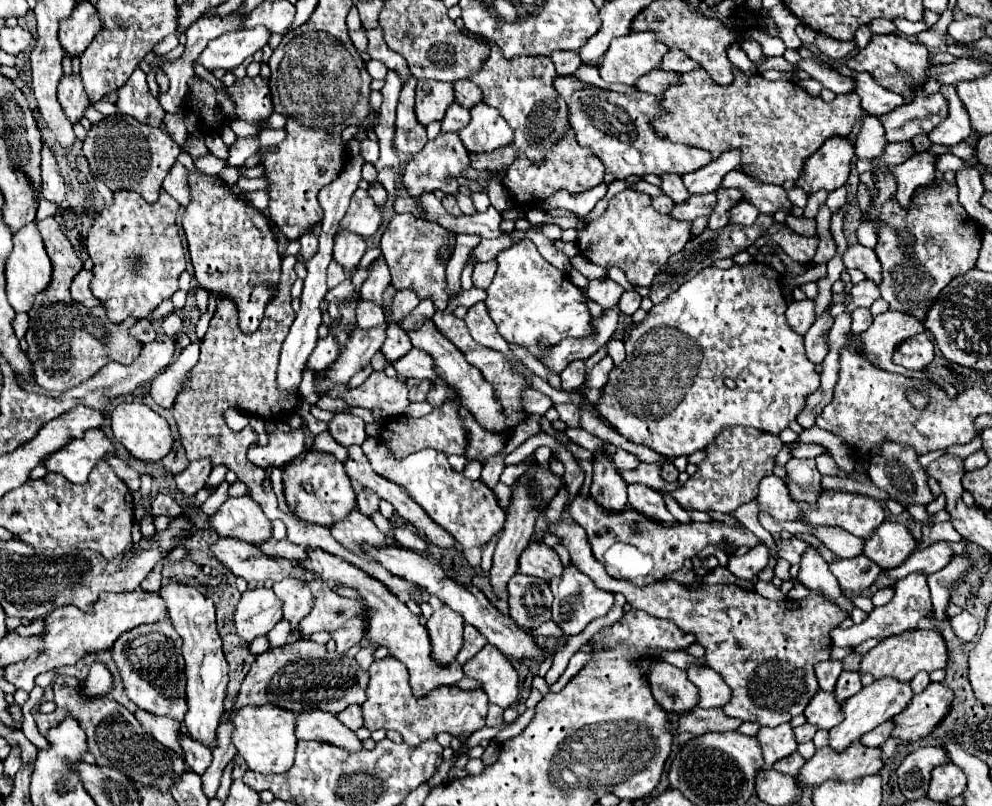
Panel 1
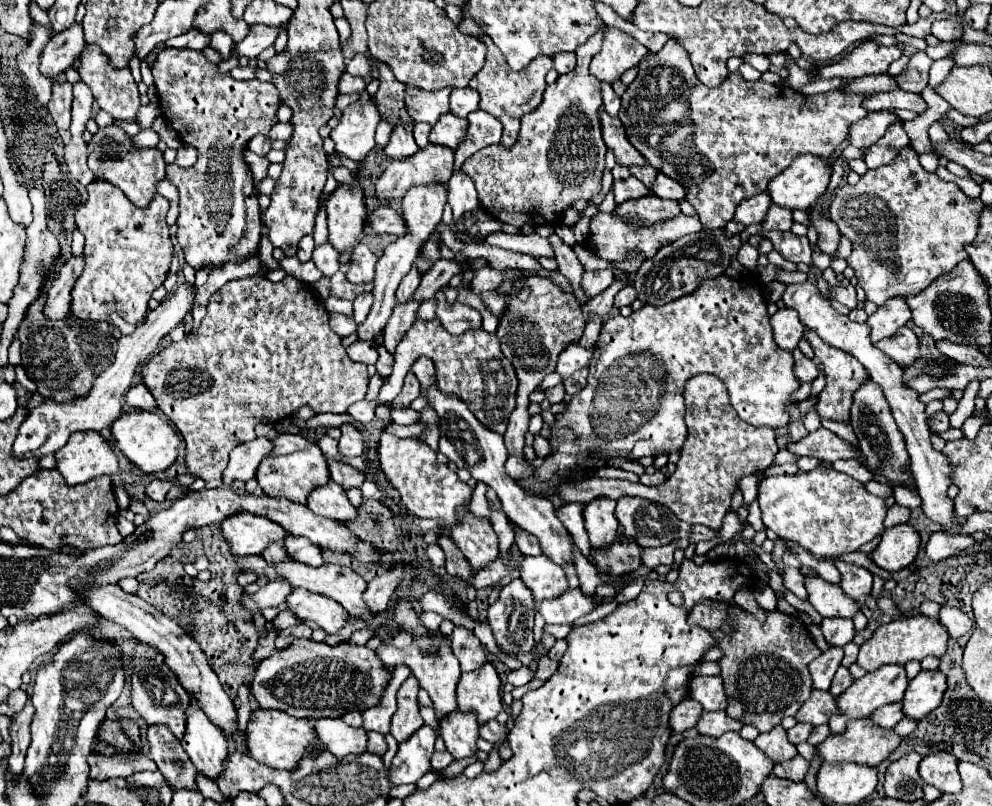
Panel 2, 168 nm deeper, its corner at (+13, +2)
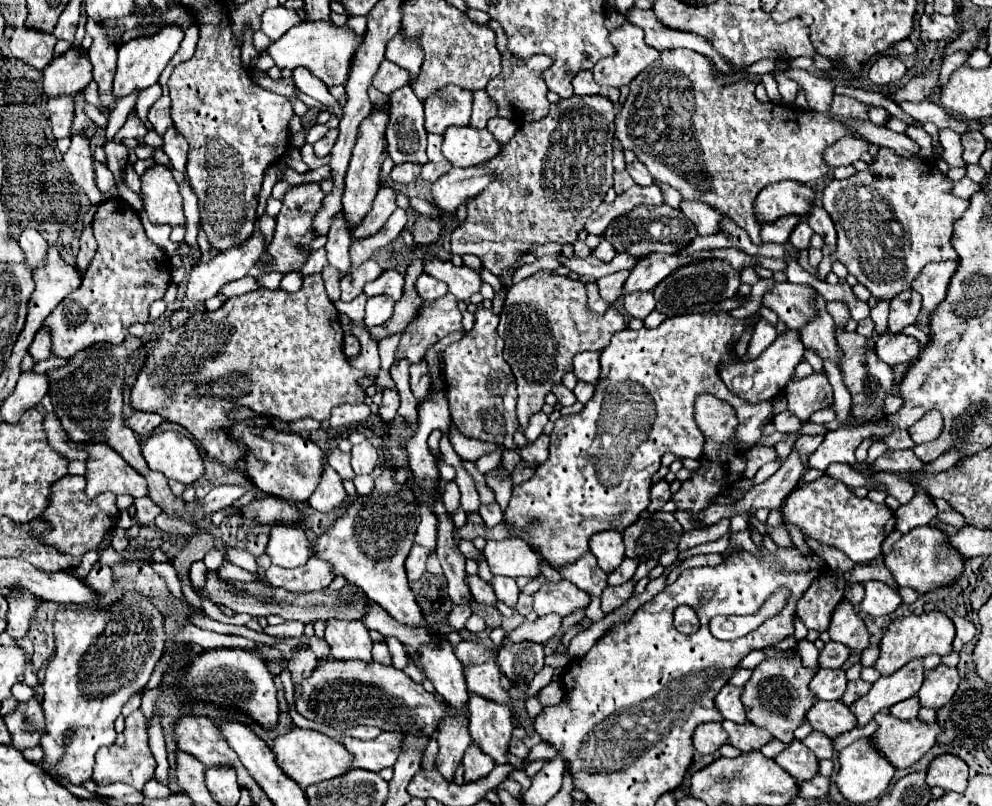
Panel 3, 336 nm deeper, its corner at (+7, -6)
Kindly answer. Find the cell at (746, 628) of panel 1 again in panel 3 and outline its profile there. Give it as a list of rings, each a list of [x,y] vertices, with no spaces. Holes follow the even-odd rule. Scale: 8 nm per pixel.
[[[766,651],[766,661],[754,669],[752,679],[744,685],[742,703],[748,713],[748,721],[756,727],[768,729],[776,739],[790,743],[794,739],[794,729],[800,727],[806,719],[806,711],[814,705],[814,697],[808,689],[814,673],[802,667],[800,657],[784,659],[786,651]]]

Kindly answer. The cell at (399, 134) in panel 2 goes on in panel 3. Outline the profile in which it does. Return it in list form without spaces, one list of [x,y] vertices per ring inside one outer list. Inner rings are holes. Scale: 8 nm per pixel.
[[[404,163],[404,165],[396,165],[392,169],[392,181],[396,183],[414,183],[416,177],[420,175],[420,165],[414,165],[414,163]]]

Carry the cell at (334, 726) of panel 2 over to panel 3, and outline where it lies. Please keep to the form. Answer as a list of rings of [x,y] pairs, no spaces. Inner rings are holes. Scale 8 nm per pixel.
[[[384,731],[380,737],[372,741],[360,741],[346,737],[342,743],[354,755],[354,767],[366,771],[382,771],[386,767],[394,767],[398,755],[402,753],[406,733],[400,731]]]

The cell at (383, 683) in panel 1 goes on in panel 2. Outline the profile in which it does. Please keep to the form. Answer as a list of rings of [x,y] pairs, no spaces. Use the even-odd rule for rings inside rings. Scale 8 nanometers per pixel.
[[[450,713],[446,721],[438,721],[440,737],[446,743],[446,751],[454,759],[464,759],[474,755],[476,739],[478,739],[478,721],[474,713]]]

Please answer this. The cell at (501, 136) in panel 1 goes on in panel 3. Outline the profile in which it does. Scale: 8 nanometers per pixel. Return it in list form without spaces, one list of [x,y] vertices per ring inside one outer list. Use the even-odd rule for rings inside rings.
[[[494,117],[488,121],[488,131],[500,141],[500,143],[508,143],[514,133],[518,131],[518,125],[512,119],[506,117]]]

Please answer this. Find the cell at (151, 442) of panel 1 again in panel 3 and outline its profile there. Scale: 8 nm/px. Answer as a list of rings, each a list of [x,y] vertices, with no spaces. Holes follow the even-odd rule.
[[[178,431],[154,433],[142,443],[142,455],[150,469],[184,485],[192,485],[204,475],[204,457],[200,449]]]

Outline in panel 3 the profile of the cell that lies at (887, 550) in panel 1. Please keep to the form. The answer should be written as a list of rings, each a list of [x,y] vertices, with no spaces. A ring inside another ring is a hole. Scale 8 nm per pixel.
[[[924,525],[902,535],[894,543],[892,551],[884,555],[884,563],[892,571],[898,587],[912,587],[922,595],[938,589],[940,585],[950,585],[956,581],[956,577],[960,577],[962,563],[966,561],[960,557],[960,553],[952,553],[952,549],[948,549],[948,535],[942,529]]]

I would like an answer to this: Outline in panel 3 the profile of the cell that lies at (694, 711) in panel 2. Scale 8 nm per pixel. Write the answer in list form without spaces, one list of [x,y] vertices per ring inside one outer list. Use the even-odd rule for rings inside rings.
[[[704,723],[694,731],[694,747],[700,755],[714,753],[726,743],[728,743],[728,733],[724,733],[720,723]]]

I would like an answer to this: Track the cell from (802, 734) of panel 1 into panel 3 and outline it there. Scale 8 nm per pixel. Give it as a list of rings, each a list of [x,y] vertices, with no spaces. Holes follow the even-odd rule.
[[[812,731],[804,741],[802,741],[818,759],[832,759],[834,757],[834,747],[832,739],[820,731]]]

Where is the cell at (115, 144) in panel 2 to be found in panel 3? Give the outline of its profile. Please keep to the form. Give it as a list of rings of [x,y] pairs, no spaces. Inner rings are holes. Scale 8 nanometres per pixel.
[[[162,165],[150,167],[142,175],[142,195],[146,215],[154,225],[186,227],[182,195],[178,193],[178,183],[174,181],[170,169]]]

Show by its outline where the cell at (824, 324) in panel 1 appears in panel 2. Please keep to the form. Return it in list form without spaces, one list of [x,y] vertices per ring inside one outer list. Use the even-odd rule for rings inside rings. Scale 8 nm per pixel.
[[[798,347],[792,351],[794,355],[794,373],[800,381],[814,381],[818,377],[818,367],[812,359],[808,359]]]

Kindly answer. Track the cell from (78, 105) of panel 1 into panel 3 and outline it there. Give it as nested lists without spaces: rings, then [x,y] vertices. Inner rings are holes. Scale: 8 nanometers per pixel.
[[[62,95],[54,97],[48,101],[48,113],[50,113],[50,125],[52,125],[52,135],[56,139],[70,137],[70,125],[74,117],[74,97]]]

